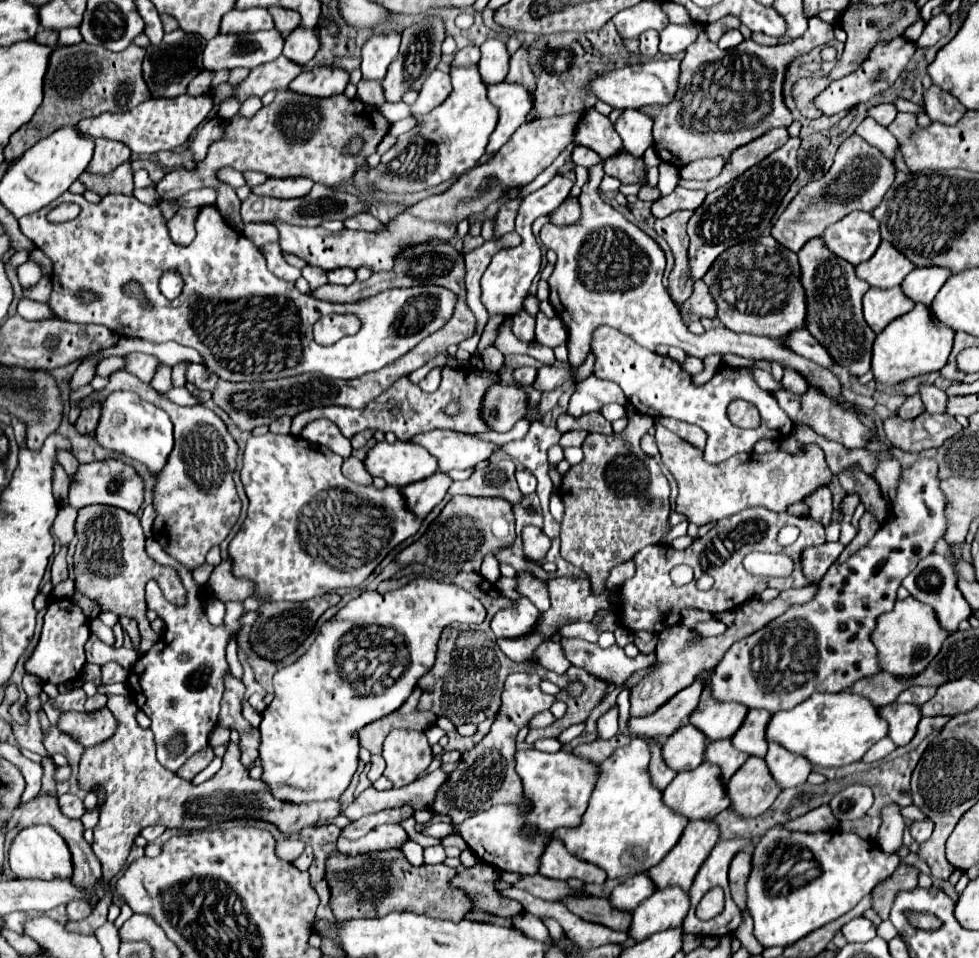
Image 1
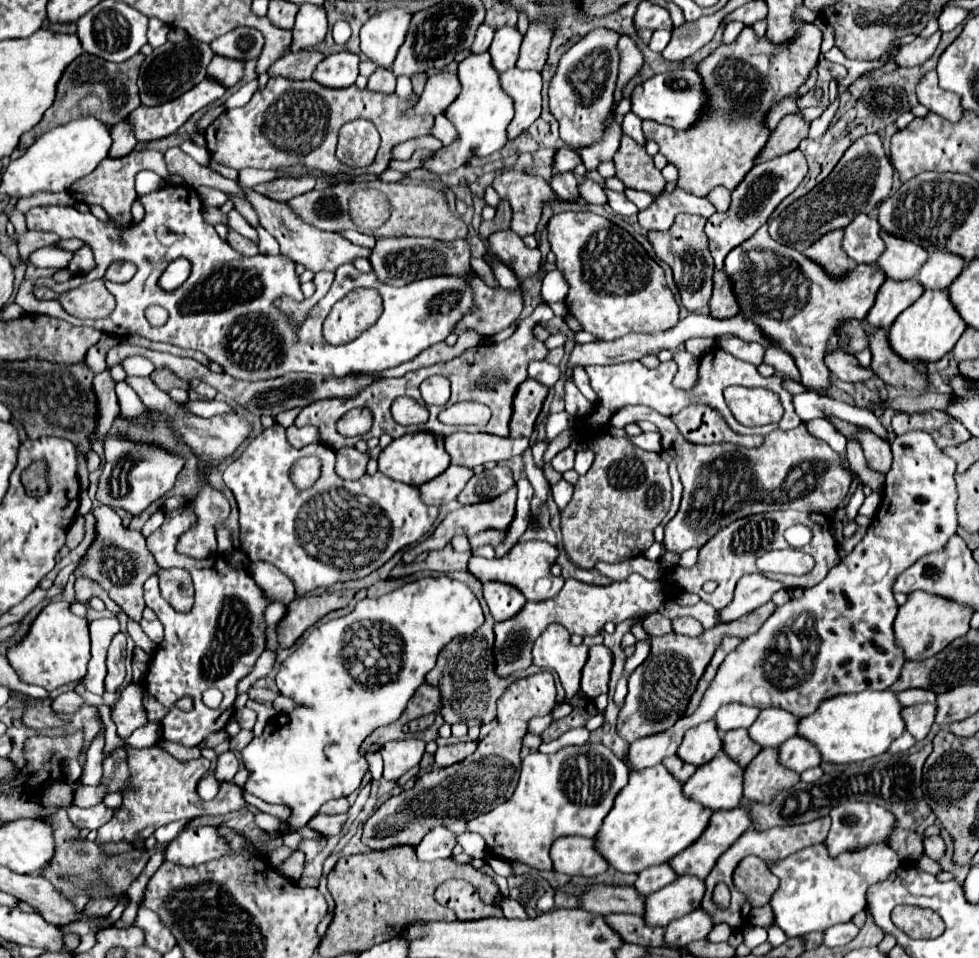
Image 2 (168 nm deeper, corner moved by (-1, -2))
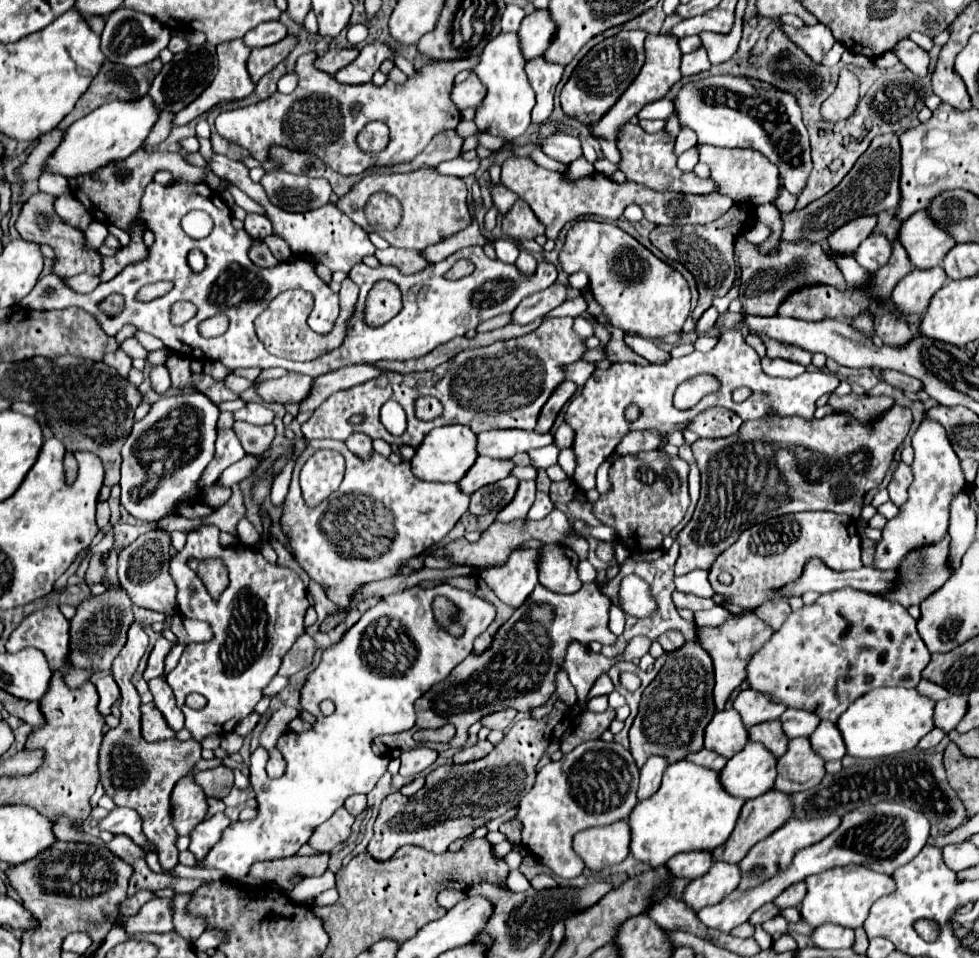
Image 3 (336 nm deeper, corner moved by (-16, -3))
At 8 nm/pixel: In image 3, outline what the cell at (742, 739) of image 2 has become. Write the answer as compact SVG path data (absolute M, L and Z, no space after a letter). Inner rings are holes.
M780 720L752 726L748 730L748 738L752 742L764 744L774 754L774 758L780 758L786 752L786 746L788 746L788 738L784 736L784 732L780 732Z

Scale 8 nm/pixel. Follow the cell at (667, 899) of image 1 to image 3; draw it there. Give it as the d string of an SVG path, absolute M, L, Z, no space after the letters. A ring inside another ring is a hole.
M716 862L704 876L692 880L684 894L682 902L694 910L700 912L704 906L712 906L720 902L724 896L728 896L740 882L740 870L736 864Z

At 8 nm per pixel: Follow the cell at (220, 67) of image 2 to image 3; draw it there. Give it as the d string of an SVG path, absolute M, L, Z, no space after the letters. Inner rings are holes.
M286 36L284 40L280 40L280 44L272 44L268 48L256 48L250 52L250 58L246 62L246 68L248 68L248 74L252 78L252 82L260 80L266 72L270 72L276 64L280 64L288 52L294 48L296 40Z

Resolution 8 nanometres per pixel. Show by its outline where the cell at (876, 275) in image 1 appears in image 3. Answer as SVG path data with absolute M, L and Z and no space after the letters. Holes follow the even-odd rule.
M916 212L904 220L898 232L898 242L906 248L912 266L918 270L940 266L954 246L954 240L946 232L940 232L940 228L928 220L926 212Z

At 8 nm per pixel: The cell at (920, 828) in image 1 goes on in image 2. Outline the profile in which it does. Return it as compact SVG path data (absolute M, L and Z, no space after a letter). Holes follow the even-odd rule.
M937 835L937 837L927 837L925 839L925 855L931 857L933 861L939 861L945 855L945 841Z

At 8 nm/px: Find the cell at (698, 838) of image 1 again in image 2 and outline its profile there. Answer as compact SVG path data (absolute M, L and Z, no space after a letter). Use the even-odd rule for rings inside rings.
M739 805L735 809L715 811L711 817L711 823L703 831L703 835L691 847L687 847L681 855L673 857L669 863L677 871L677 875L695 875L699 879L705 879L709 875L709 871L713 869L713 865L717 863L717 859L733 845L733 841L737 841L745 833L747 827L751 827L751 815L745 805Z

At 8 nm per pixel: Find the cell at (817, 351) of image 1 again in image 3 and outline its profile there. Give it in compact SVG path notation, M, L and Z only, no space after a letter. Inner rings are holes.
M882 370L882 380L884 380L886 384L890 384L890 386L894 386L894 388L898 388L898 390L910 392L910 394L922 390L920 380L910 378L910 376L906 376L906 374L902 374L902 372L896 372L896 370Z

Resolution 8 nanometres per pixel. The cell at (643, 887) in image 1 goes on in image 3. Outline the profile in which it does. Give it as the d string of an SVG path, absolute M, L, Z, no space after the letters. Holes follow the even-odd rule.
M684 852L684 854L676 854L666 862L668 874L672 878L686 878L686 880L694 880L704 876L712 866L712 858L710 852Z

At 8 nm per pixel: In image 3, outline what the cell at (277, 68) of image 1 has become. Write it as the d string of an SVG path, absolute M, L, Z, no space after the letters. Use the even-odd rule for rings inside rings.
M334 48L334 50L328 50L324 56L318 56L314 60L314 66L326 74L334 74L336 70L350 64L356 56L358 56L356 48Z

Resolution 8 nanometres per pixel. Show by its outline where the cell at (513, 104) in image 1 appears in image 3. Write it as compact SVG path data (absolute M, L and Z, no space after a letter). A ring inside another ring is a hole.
M542 56L526 62L526 76L536 92L536 106L532 110L532 122L544 124L554 110L554 90L562 78L564 66L548 64Z

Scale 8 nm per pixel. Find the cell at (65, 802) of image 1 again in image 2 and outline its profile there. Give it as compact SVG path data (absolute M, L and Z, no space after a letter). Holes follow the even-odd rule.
M99 803L95 807L89 809L79 809L79 807L71 807L67 809L71 821L79 827L79 829L99 829L101 825L105 825L111 817L113 817L113 809L109 809L107 805Z

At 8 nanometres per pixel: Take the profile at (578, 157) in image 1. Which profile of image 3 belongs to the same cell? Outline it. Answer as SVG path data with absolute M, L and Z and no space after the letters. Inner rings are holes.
M558 134L558 136L550 136L544 144L542 150L546 156L562 162L562 164L572 164L572 160L578 160L582 156L582 146L580 140L576 136L570 134Z

